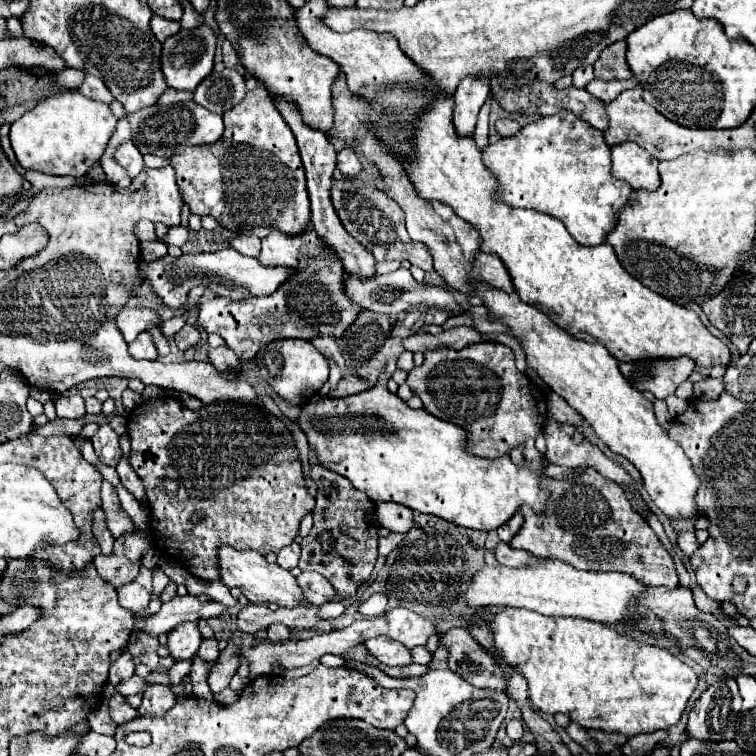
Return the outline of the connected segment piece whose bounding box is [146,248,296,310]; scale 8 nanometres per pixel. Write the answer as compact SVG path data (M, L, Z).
M224 248L212 254L184 254L180 258L164 256L160 260L146 264L146 278L152 282L156 294L172 310L178 310L186 304L186 296L194 286L208 286L214 294L226 296L232 300L244 300L252 296L274 294L288 278L294 274L294 268L288 266L266 266L256 258L242 256L234 248Z

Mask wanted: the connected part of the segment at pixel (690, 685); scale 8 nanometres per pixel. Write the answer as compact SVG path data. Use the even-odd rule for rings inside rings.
M504 608L502 612L496 612L488 624L494 634L496 650L506 658L510 666L526 676L530 702L548 714L562 712L586 730L618 732L624 736L666 730L680 720L686 702L698 684L694 670L674 658L668 650L634 642L630 636L618 634L612 628L592 620L562 616L554 618L534 610Z

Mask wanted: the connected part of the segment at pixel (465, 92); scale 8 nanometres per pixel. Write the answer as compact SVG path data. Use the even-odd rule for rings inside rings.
M464 78L454 94L454 128L458 136L474 136L478 110L490 96L490 86L482 78Z

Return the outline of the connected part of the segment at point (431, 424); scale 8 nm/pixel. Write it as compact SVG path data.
M382 384L346 398L328 398L310 390L306 394L306 402L302 404L298 426L304 430L310 448L318 454L320 464L348 478L356 490L366 492L376 504L396 502L412 508L414 512L432 514L464 528L488 532L508 522L522 504L528 504L540 512L550 496L546 490L542 490L540 476L536 476L526 464L516 466L510 456L482 460L466 454L466 430L432 416L424 408L412 410Z

